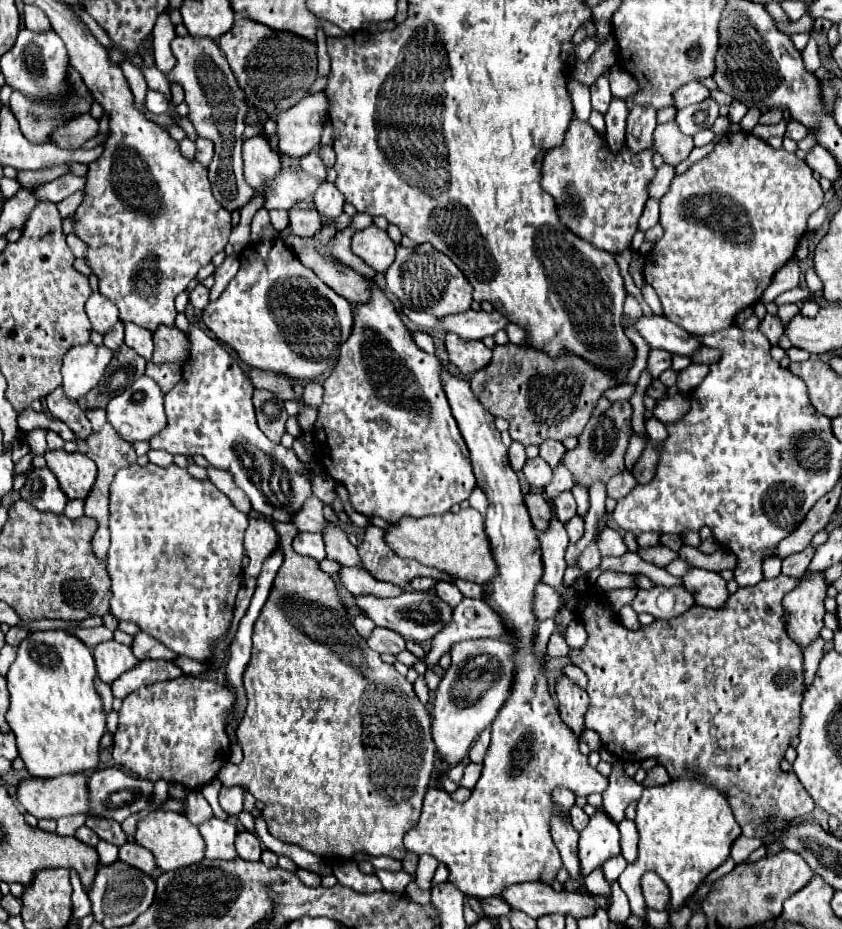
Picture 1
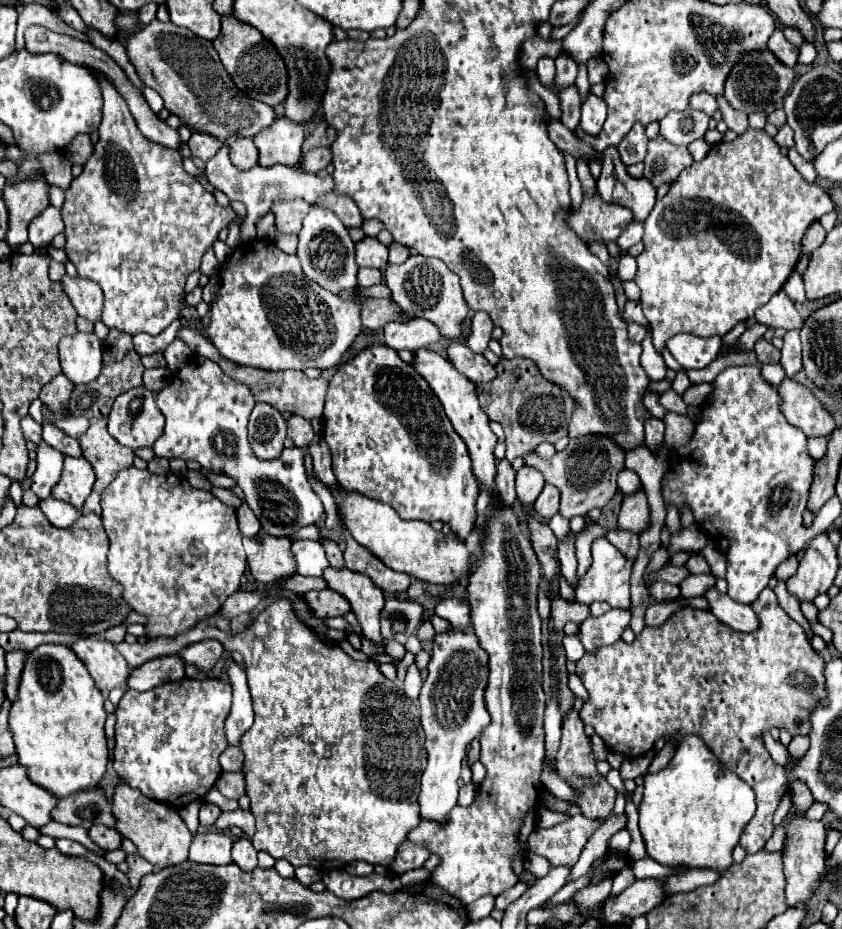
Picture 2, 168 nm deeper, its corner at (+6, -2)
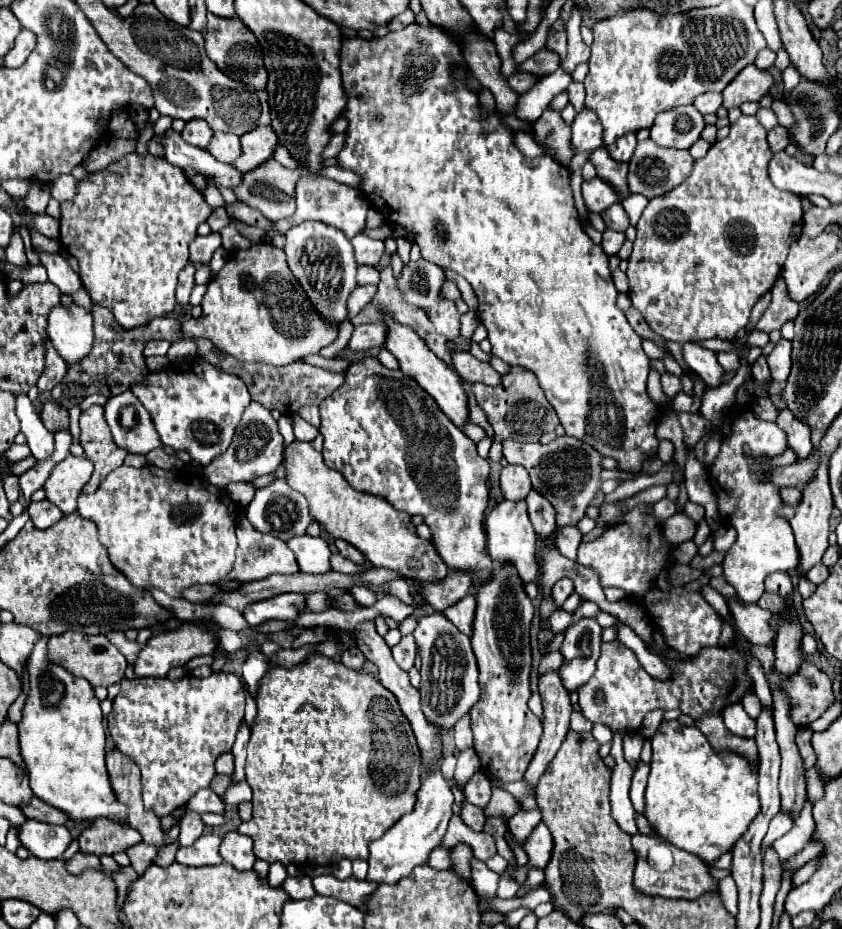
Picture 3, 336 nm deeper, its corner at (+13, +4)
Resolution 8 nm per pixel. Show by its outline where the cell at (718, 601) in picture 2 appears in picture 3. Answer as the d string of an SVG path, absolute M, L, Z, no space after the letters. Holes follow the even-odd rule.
M738 597L728 599L730 611L734 615L734 623L740 633L752 643L752 645L772 645L774 641L774 629L770 625L772 615L766 609L760 609L754 603L744 603Z

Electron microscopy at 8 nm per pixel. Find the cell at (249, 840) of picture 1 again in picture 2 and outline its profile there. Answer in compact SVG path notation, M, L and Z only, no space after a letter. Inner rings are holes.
M241 837L233 843L231 855L233 855L233 861L245 871L253 871L257 867L257 851L247 837Z

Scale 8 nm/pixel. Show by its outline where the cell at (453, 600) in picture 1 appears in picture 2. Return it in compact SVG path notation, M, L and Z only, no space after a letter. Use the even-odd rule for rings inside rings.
M443 597L439 599L435 613L443 619L449 619L455 623L457 629L469 629L471 627L471 619L469 619L469 601L465 599L457 599L457 597Z

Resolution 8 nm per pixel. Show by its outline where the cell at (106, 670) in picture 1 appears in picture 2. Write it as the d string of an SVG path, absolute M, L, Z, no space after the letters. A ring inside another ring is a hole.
M79 639L71 645L79 659L83 659L89 669L95 685L101 691L111 691L115 687L123 687L129 677L129 665L123 655L113 647L113 643L105 639Z

